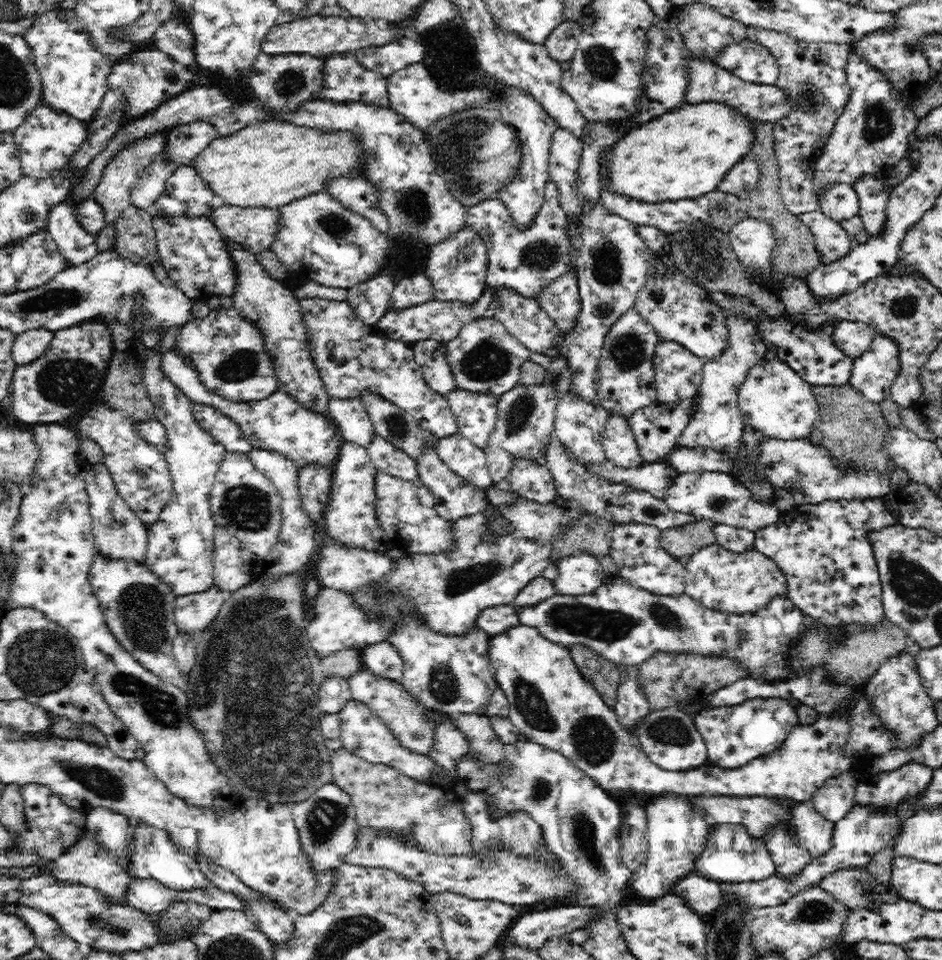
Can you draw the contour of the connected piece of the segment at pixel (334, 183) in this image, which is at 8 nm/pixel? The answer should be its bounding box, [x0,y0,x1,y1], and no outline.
[325,177,389,234]

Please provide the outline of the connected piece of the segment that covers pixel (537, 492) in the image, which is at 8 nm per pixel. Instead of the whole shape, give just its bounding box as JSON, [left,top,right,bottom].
[506,459,560,505]

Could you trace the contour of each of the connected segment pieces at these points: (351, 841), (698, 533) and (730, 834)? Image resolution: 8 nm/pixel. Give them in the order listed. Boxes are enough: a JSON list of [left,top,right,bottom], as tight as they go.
[[291,783,359,874],[661,519,717,560],[695,824,778,882]]

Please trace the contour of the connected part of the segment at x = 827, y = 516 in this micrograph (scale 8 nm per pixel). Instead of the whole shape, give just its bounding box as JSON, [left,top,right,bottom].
[753,496,900,641]

